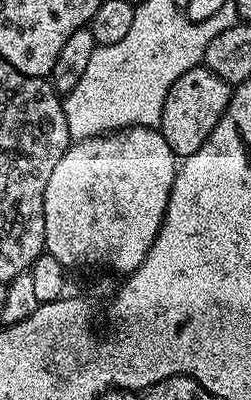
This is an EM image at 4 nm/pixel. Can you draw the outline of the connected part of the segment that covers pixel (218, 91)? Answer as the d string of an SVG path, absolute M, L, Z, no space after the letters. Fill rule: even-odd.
M203 64L183 72L183 76L179 76L179 80L169 86L167 100L163 100L159 129L163 140L167 140L167 148L171 148L178 159L183 160L203 148L207 136L211 136L215 124L219 124L219 116L223 116L227 108L230 93L230 83L215 76L215 72Z

